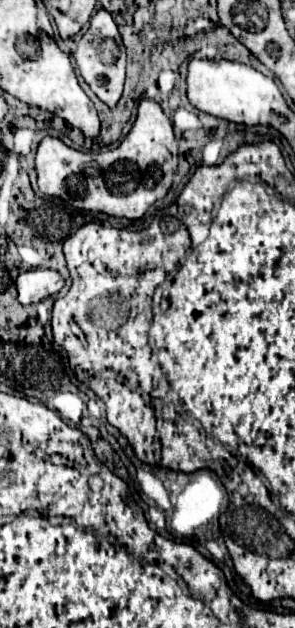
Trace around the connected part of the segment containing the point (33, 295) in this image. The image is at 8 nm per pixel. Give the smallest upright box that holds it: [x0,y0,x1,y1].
[18,269,64,305]

